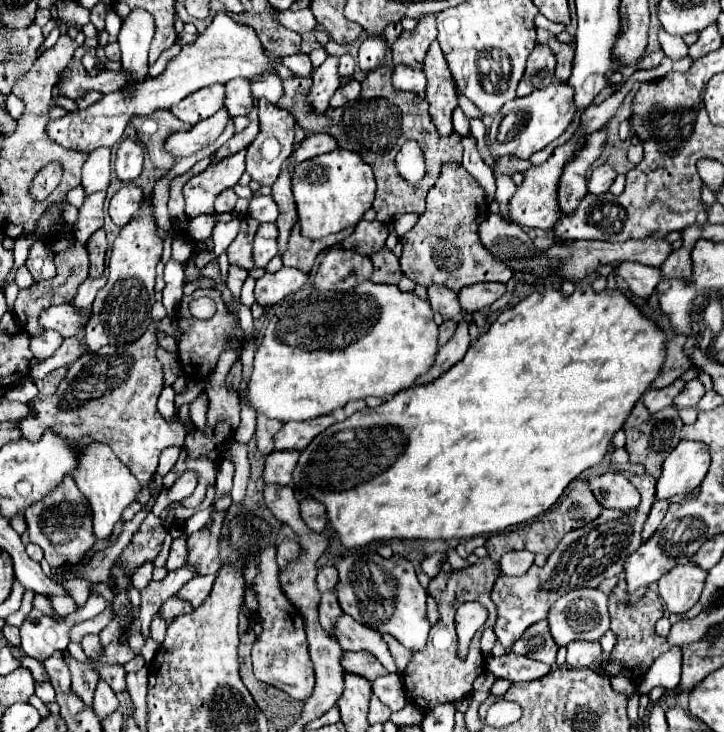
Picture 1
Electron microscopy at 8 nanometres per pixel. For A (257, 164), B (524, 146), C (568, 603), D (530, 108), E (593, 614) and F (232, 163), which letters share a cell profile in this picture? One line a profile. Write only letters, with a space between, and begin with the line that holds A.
A
B D
C E
F

